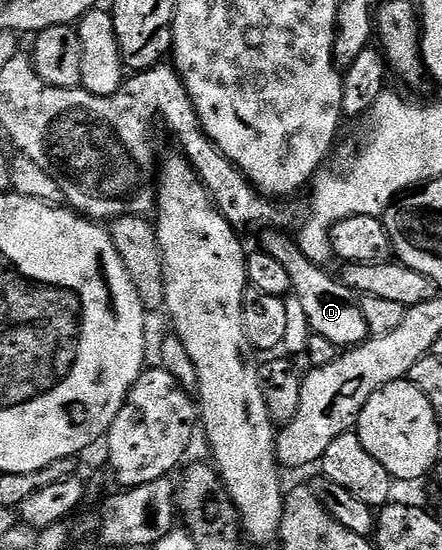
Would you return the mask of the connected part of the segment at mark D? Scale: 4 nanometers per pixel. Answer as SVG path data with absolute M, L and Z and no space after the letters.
M267 228L262 231L258 245L269 256L274 256L279 263L289 272L291 281L291 294L301 304L301 309L305 312L305 320L309 320L309 328L312 334L325 336L325 340L330 340L334 346L340 348L350 348L360 346L367 341L367 325L365 316L361 316L359 298L343 285L338 277L335 278L322 266L313 264L301 252L298 241L287 234L278 234L278 229Z

